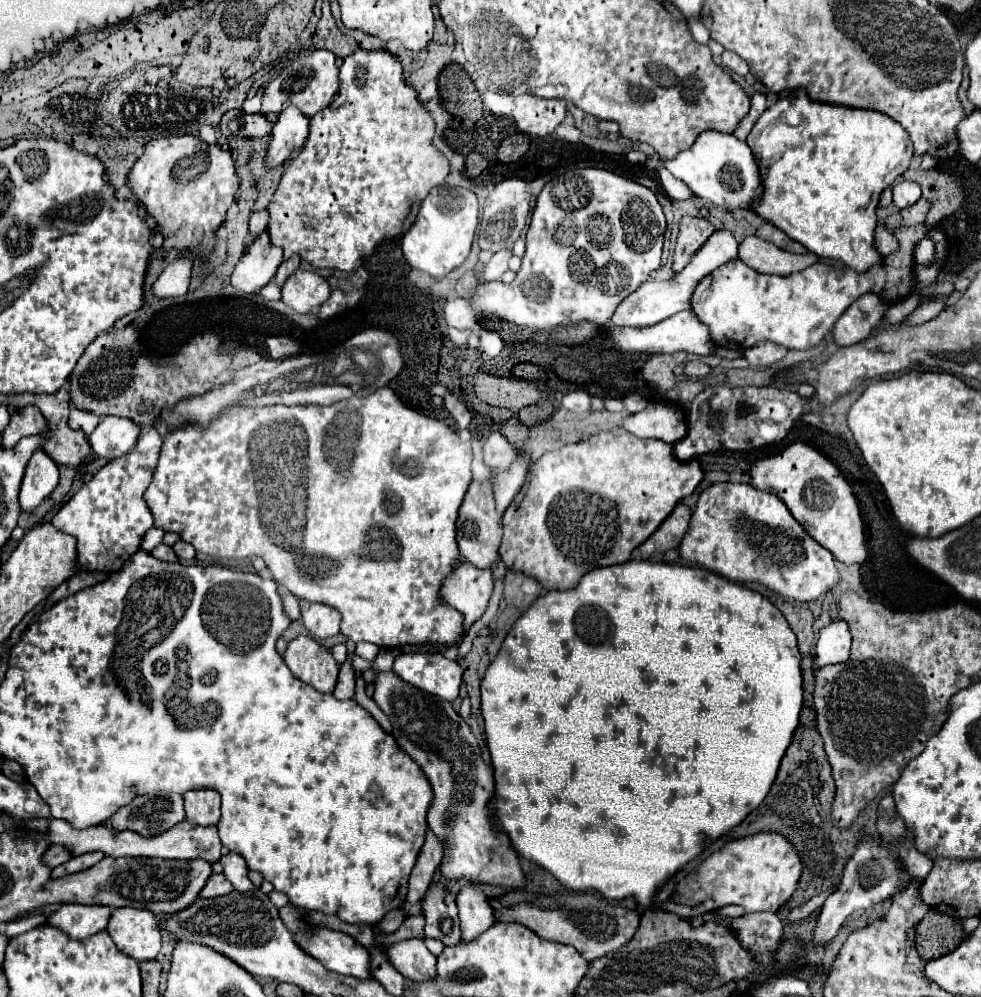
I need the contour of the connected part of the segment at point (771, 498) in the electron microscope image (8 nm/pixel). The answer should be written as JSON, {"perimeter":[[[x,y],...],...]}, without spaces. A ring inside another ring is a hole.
{"perimeter":[[[712,483],[700,493],[678,551],[690,565],[702,565],[736,583],[758,583],[798,603],[814,601],[840,583],[834,555],[806,533],[788,507],[776,495],[744,483]]]}

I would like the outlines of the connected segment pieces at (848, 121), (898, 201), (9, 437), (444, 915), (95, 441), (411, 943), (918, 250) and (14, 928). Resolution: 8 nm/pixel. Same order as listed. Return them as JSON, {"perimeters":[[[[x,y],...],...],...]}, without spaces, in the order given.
{"perimeters":[[[[796,89],[790,95],[778,99],[772,107],[768,107],[760,115],[760,119],[756,121],[756,125],[754,125],[752,133],[748,135],[748,141],[746,143],[748,143],[748,147],[752,149],[752,153],[754,153],[756,161],[758,161],[758,167],[760,167],[760,173],[762,173],[762,185],[764,185],[764,197],[762,197],[762,201],[756,207],[752,207],[752,211],[756,211],[764,219],[768,219],[776,227],[780,227],[782,231],[786,231],[790,235],[790,239],[802,243],[808,251],[816,253],[818,257],[828,257],[828,259],[842,261],[846,267],[854,269],[856,273],[866,273],[872,267],[876,267],[876,265],[880,265],[884,261],[884,255],[874,245],[874,231],[876,231],[876,225],[878,225],[874,211],[876,211],[880,193],[886,187],[890,187],[894,183],[894,179],[908,169],[910,159],[912,159],[912,141],[908,139],[908,135],[906,135],[906,131],[902,129],[900,123],[896,123],[894,119],[890,119],[888,115],[878,113],[878,111],[854,109],[854,107],[844,107],[844,105],[832,105],[832,103],[814,101],[814,99],[810,99],[810,95],[804,89]]],[[[904,181],[900,185],[894,185],[892,191],[894,191],[894,205],[898,209],[908,207],[920,199],[920,185],[912,183],[912,181]]],[[[22,407],[12,413],[12,419],[2,433],[2,447],[12,449],[22,437],[40,435],[46,429],[48,429],[48,421],[36,407]]],[[[434,885],[424,895],[422,913],[426,917],[424,937],[440,939],[444,945],[458,941],[458,909],[454,897],[450,897],[442,885]]],[[[106,417],[90,435],[92,451],[104,459],[128,455],[140,437],[142,429],[128,417]]],[[[422,939],[398,941],[386,947],[390,963],[412,981],[432,981],[436,977],[436,957],[426,949]]],[[[926,231],[926,235],[914,245],[914,259],[918,263],[924,263],[924,261],[930,261],[932,255],[934,255],[934,241],[930,239],[930,235]]],[[[30,914],[28,916],[9,922],[5,934],[9,938],[17,937],[24,932],[46,923],[46,920],[47,918],[44,915]]]]}

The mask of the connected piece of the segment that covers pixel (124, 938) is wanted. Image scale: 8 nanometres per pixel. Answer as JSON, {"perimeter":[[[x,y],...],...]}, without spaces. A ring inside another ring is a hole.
{"perimeter":[[[114,909],[108,923],[108,933],[124,955],[136,961],[156,959],[160,951],[158,919],[144,909]]]}

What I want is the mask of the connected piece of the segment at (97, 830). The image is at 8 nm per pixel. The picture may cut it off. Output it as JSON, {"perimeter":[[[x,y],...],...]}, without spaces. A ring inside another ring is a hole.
{"perimeter":[[[50,819],[48,829],[44,833],[52,845],[64,845],[74,857],[90,851],[102,851],[108,857],[160,857],[160,859],[204,859],[208,863],[216,863],[220,859],[222,843],[218,837],[216,827],[198,827],[188,821],[182,821],[174,825],[172,829],[144,837],[138,835],[136,831],[114,831],[108,823],[102,825],[92,825],[88,829],[76,829],[64,819]]]}

